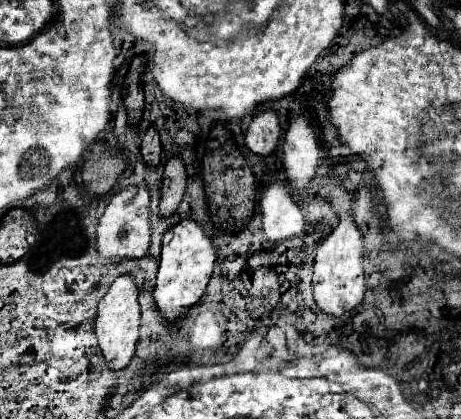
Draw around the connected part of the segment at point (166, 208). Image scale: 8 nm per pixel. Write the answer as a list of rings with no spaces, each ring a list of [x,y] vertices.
[[[172,156],[166,166],[164,166],[164,174],[162,174],[162,190],[160,190],[160,214],[162,216],[170,216],[176,212],[184,190],[186,190],[186,164],[182,162],[182,158]]]

